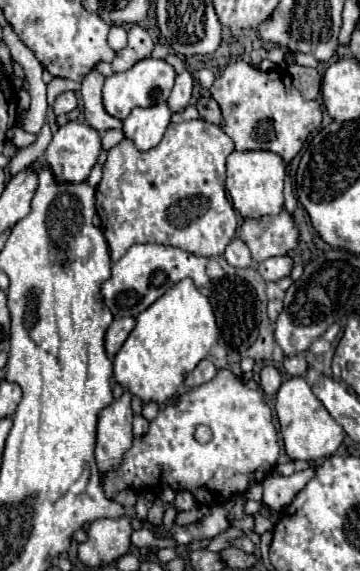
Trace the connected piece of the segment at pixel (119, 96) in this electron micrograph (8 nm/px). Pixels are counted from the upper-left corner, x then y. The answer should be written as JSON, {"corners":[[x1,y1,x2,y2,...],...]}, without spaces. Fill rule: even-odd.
{"corners":[[152,56,142,58,130,70,118,72,118,74,112,74,110,78,106,78,104,90,102,90,104,108,110,116,124,120,132,112,132,108,136,108,136,106,146,108,146,106,162,104,170,96,170,90,174,86,174,78,176,78,176,72,166,60,158,60,158,58,152,58]]}

